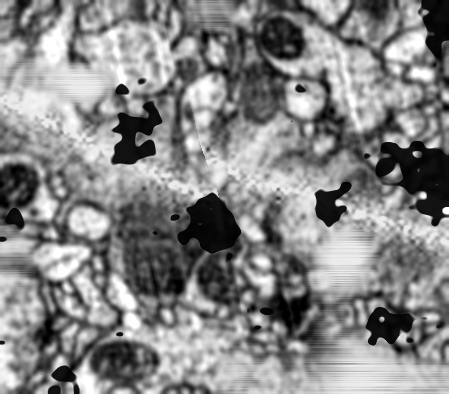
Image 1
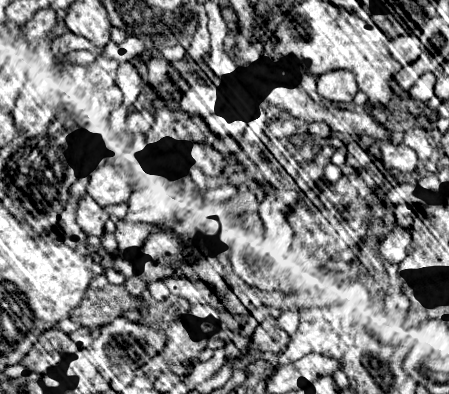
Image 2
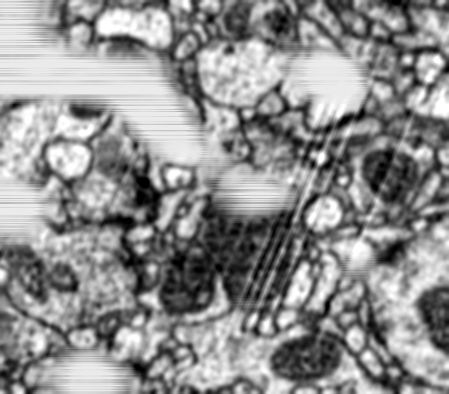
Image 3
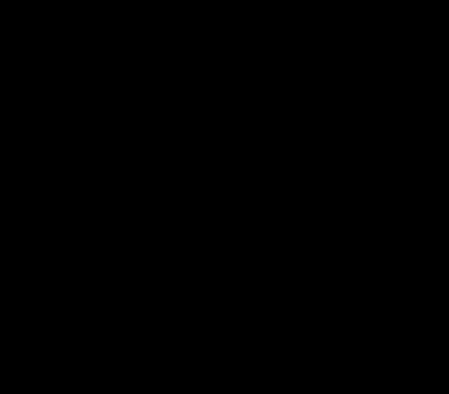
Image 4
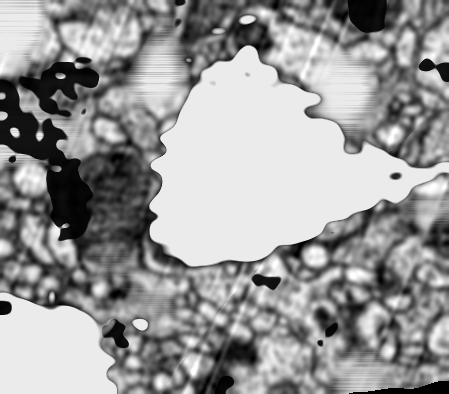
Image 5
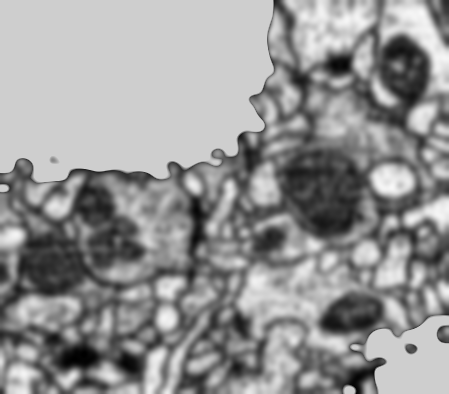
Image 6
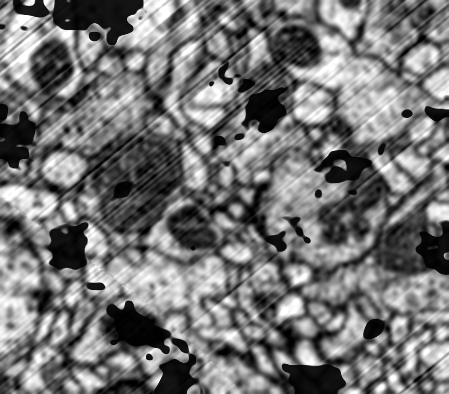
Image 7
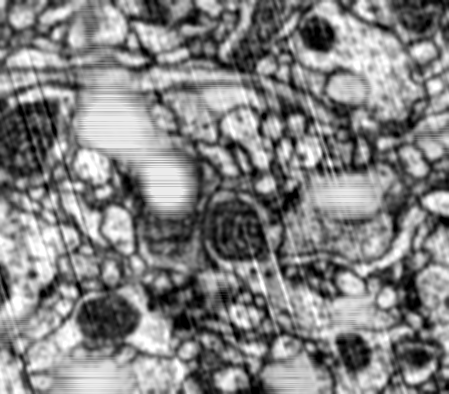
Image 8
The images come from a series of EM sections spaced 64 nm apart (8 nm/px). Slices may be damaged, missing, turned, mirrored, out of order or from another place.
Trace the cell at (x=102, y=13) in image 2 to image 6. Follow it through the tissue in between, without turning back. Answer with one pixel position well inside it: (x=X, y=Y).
(x=362, y=63)

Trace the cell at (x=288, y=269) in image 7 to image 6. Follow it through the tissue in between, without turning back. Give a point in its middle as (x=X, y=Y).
(x=167, y=287)

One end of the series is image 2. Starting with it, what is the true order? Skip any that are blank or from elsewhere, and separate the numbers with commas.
2, 8, 5, 3, 1, 7, 6

